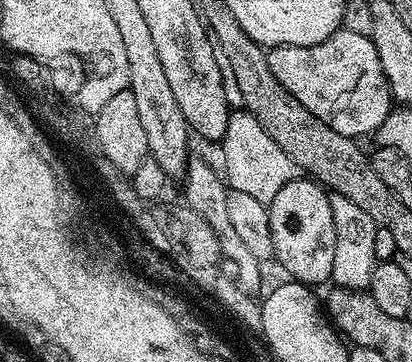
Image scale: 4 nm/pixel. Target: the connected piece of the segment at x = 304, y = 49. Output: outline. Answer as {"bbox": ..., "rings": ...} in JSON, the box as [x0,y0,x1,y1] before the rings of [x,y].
{"bbox":[267,28,394,140],"rings":[[[342,28],[327,36],[323,44],[274,46],[267,57],[275,80],[279,80],[285,91],[295,96],[311,116],[323,120],[323,124],[343,136],[361,140],[364,134],[376,135],[379,124],[394,109],[387,76],[383,76],[383,64],[379,64],[379,52],[375,52],[369,36]]]}

